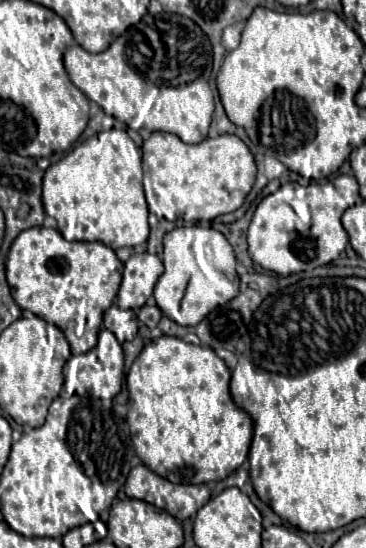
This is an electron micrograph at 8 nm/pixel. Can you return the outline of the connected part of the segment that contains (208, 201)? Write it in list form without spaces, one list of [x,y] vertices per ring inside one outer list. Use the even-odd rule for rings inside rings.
[[[154,131],[141,150],[146,201],[149,212],[159,219],[210,221],[242,207],[254,185],[254,157],[246,143],[236,135],[220,135],[216,139],[204,139],[198,145],[186,145],[172,133]]]

